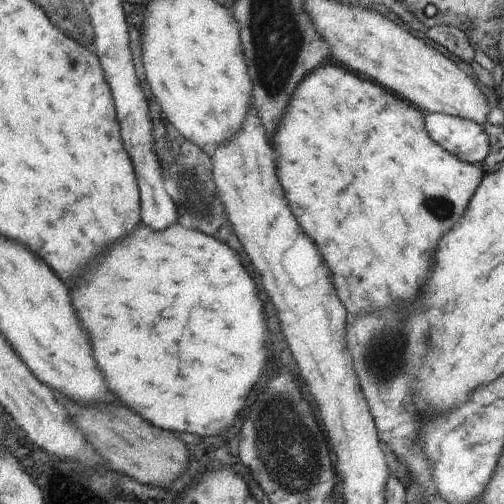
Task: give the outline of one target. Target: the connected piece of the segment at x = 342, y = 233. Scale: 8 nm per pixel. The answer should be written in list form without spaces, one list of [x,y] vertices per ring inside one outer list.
[[[319,66],[297,84],[273,136],[273,152],[291,214],[319,248],[347,314],[413,304],[427,282],[439,238],[461,218],[485,176],[485,168],[467,164],[433,142],[415,106],[339,66]]]

